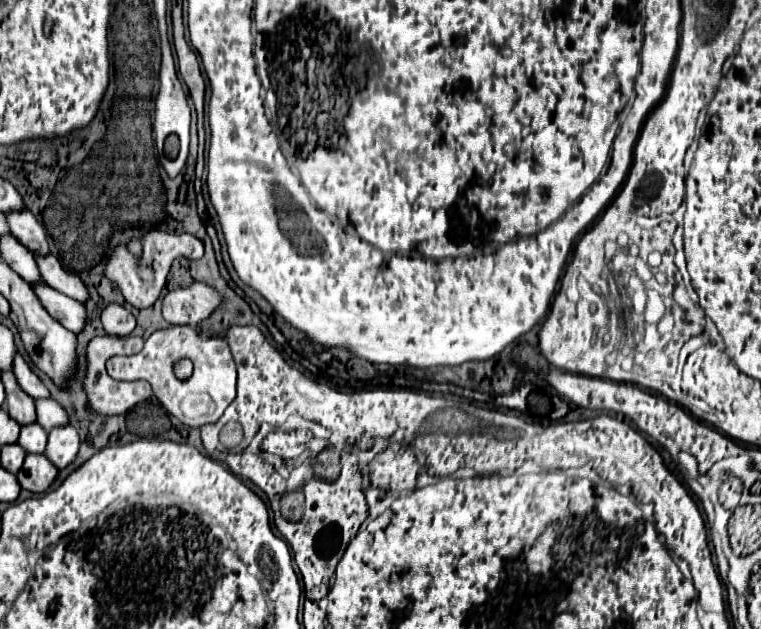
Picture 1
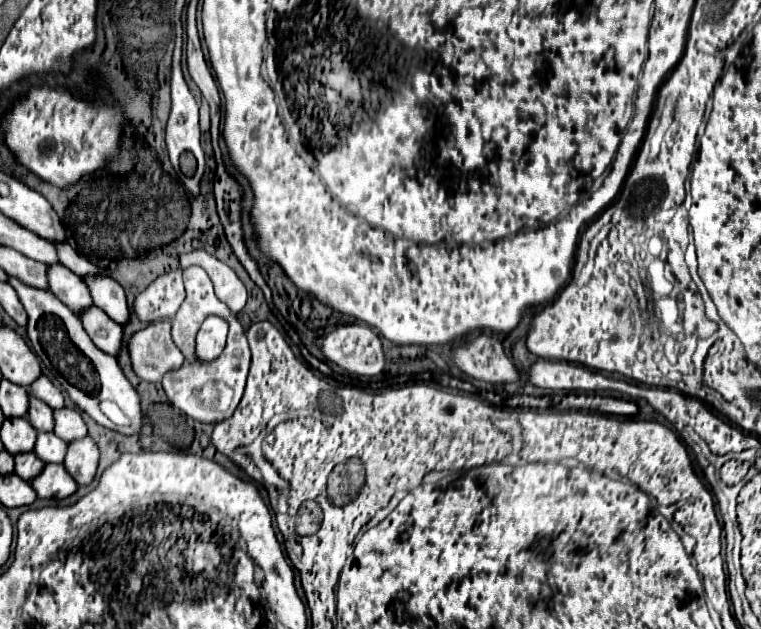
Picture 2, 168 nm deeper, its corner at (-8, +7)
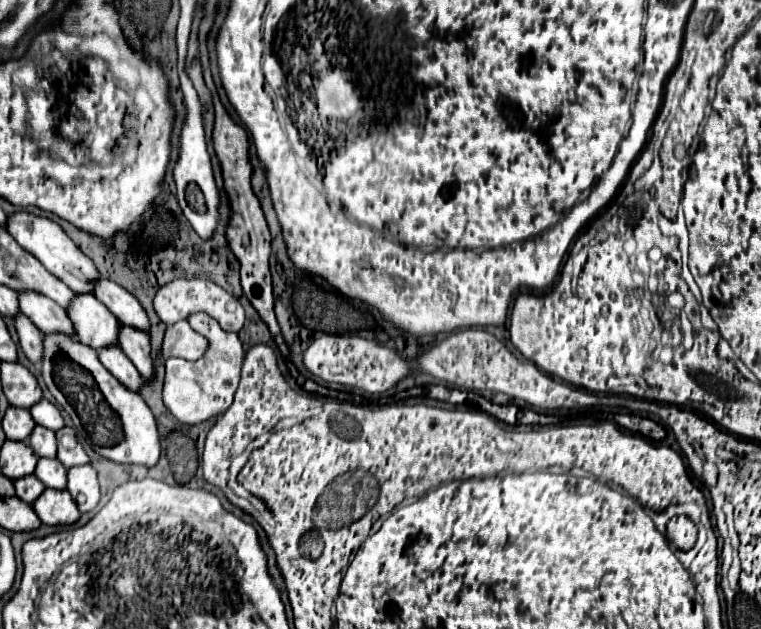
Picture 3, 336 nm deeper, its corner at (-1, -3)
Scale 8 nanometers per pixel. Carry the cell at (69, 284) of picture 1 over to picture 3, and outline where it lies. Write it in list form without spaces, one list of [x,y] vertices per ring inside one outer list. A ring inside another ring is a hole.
[[[118,323],[118,343],[120,343],[122,351],[128,355],[128,359],[132,359],[132,363],[136,365],[140,375],[144,379],[152,379],[154,367],[150,361],[150,337],[148,337],[148,333],[138,331],[132,325]]]

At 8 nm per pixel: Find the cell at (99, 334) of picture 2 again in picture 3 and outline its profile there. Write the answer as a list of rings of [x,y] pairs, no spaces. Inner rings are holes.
[[[116,345],[102,347],[98,351],[98,359],[122,385],[130,387],[132,391],[138,391],[138,387],[142,385],[142,377],[138,373],[138,369],[134,367],[134,363],[124,355],[124,351],[120,347],[116,347]]]

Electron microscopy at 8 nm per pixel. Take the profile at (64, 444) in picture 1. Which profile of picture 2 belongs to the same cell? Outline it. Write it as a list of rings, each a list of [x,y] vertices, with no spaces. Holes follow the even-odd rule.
[[[91,437],[69,443],[65,457],[67,473],[77,481],[77,485],[91,485],[99,465],[99,449]]]

